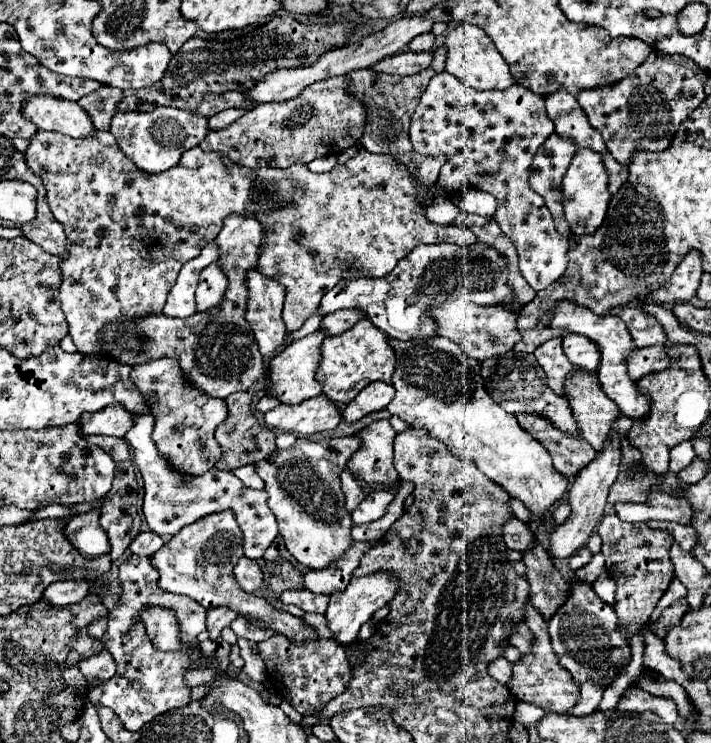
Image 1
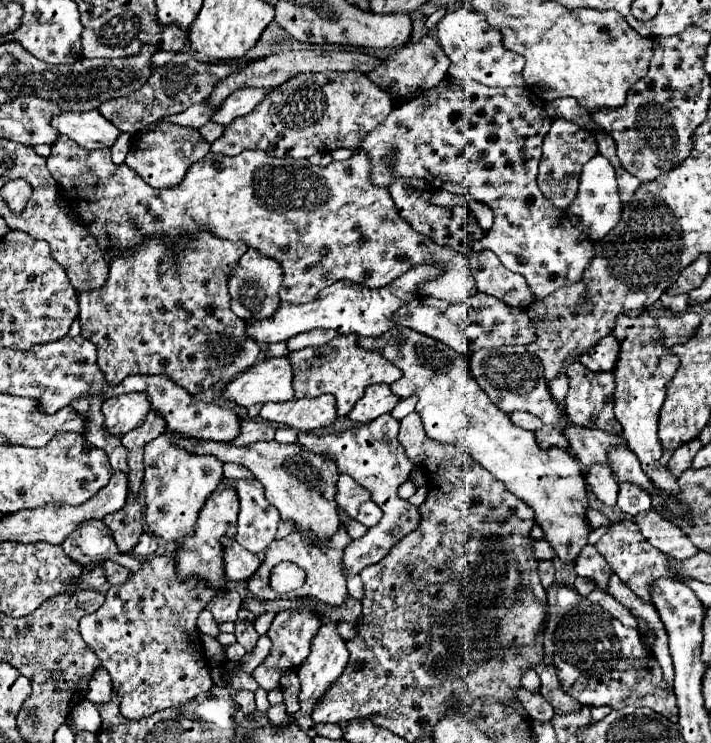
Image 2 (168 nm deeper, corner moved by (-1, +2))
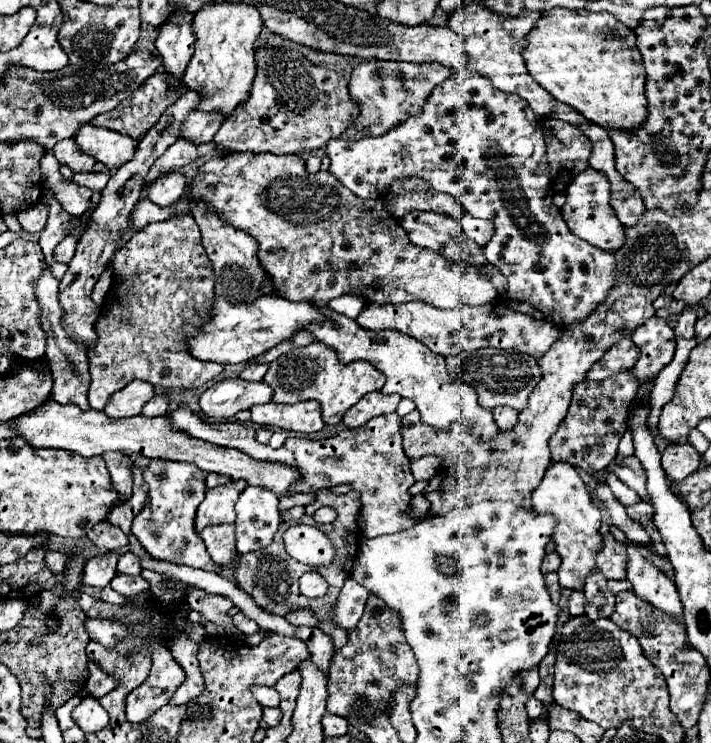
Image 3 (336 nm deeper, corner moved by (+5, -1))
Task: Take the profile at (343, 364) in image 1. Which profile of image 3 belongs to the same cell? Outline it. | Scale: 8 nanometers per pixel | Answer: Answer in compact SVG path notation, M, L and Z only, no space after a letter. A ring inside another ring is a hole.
M313 342L303 348L295 348L279 356L269 364L263 382L273 386L271 402L277 404L297 404L303 400L317 400L321 404L323 422L325 424L339 424L343 414L357 404L365 394L381 390L385 384L385 376L369 366L367 362L351 362L341 364L333 350L329 350L323 342Z

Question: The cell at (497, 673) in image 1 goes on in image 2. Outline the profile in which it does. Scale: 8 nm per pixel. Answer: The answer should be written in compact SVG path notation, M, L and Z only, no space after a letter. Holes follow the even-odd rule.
M519 687L517 689L517 699L521 701L525 711L535 721L549 721L555 715L551 705L547 705L547 699L539 691L527 691L525 687Z

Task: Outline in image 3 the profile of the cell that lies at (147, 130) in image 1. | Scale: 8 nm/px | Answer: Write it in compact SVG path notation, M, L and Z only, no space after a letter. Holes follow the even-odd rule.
M169 172L165 176L159 176L153 184L147 186L147 198L157 206L165 208L175 204L183 194L183 190L185 190L185 176L179 172Z

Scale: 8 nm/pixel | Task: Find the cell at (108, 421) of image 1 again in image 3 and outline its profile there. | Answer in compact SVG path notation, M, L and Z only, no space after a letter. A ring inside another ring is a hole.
M133 380L121 392L113 394L105 406L105 414L109 418L127 418L141 414L141 408L155 396L153 386L143 380Z

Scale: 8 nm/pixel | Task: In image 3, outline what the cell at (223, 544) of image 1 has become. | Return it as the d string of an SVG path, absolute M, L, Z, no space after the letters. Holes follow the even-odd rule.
M229 480L223 486L207 490L205 500L201 502L195 518L197 532L213 524L233 524L235 522L235 502L237 496L247 488L245 480Z

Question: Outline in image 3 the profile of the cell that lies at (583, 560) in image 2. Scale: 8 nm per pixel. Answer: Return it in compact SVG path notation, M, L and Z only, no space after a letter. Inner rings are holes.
M601 570L585 580L585 616L589 620L609 618L615 608L615 596L607 590L607 580Z

